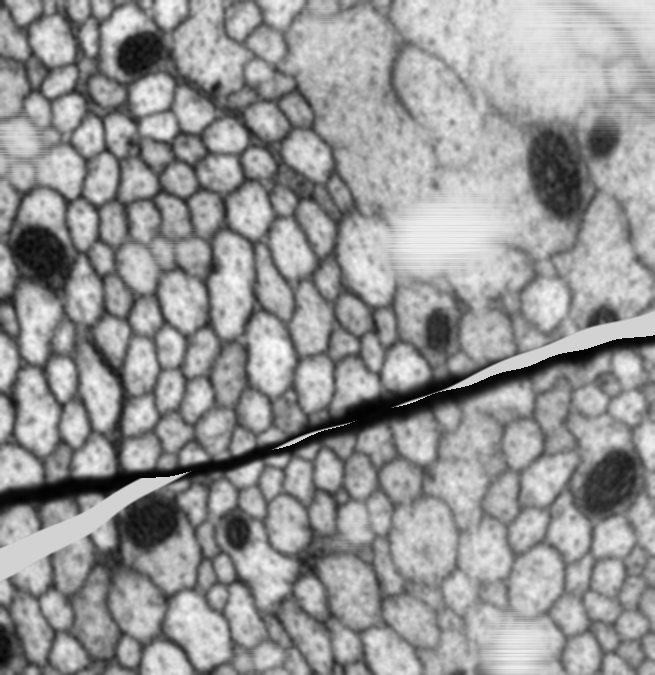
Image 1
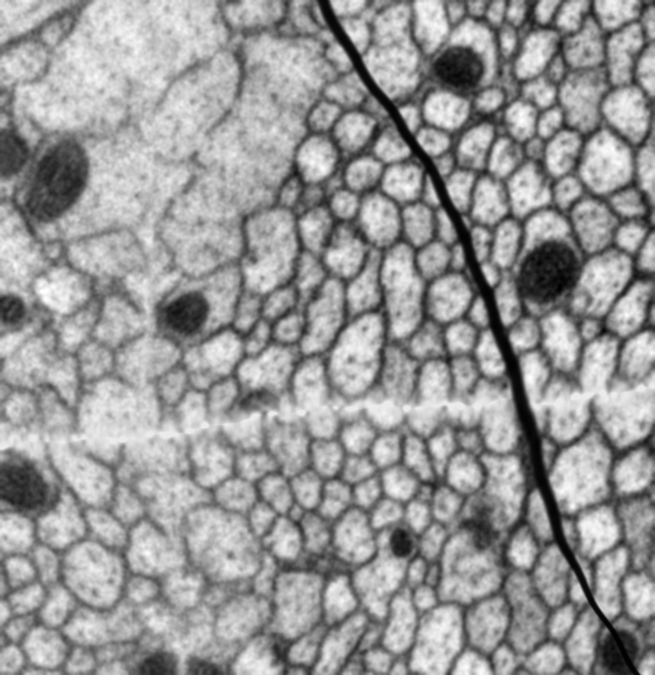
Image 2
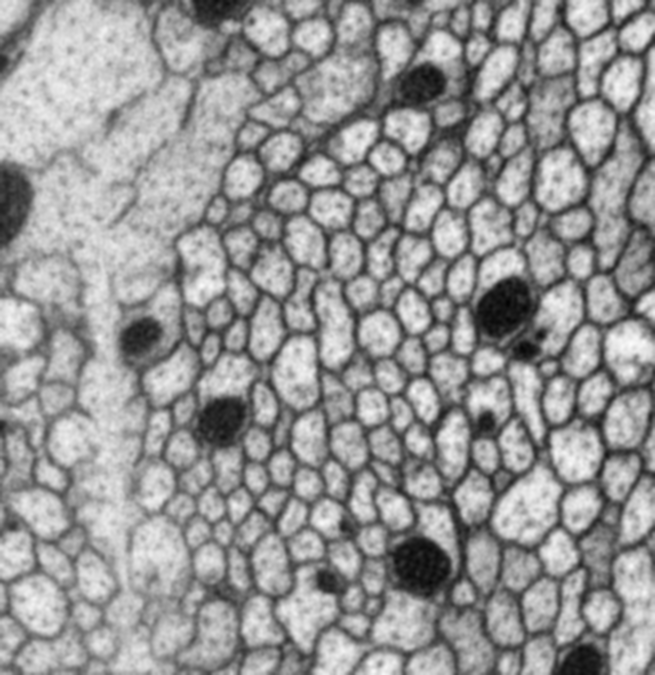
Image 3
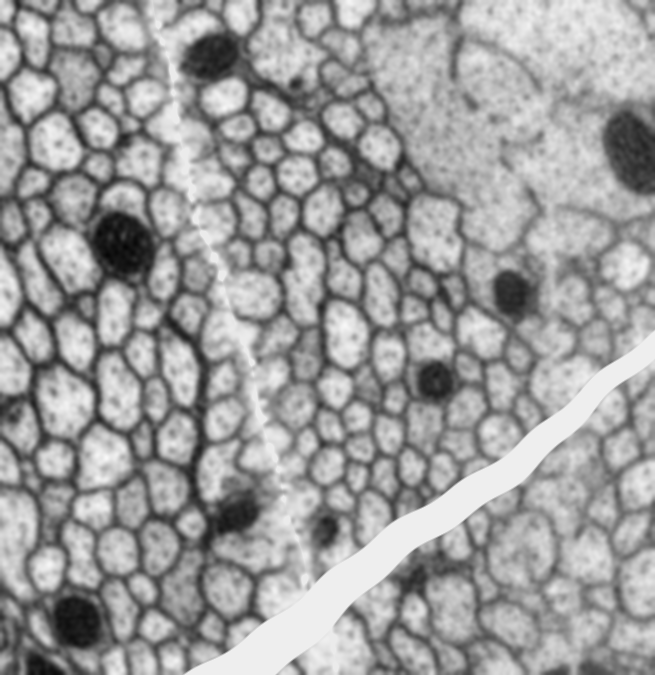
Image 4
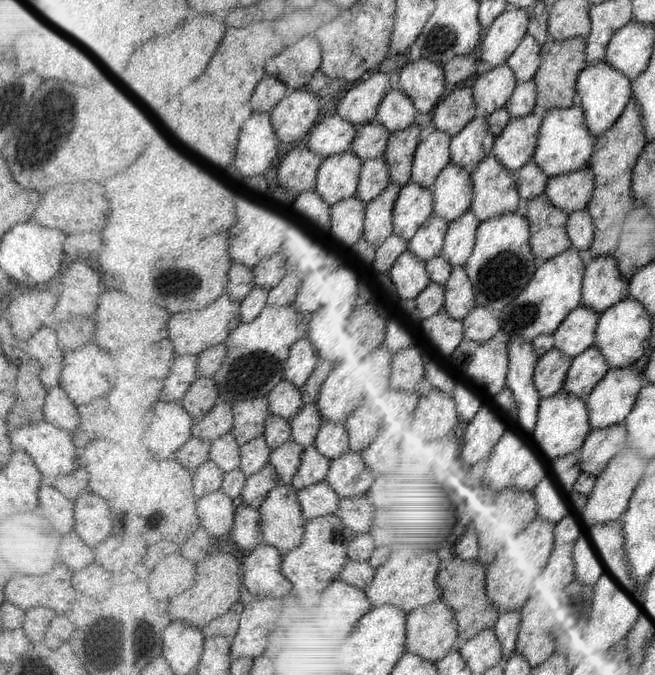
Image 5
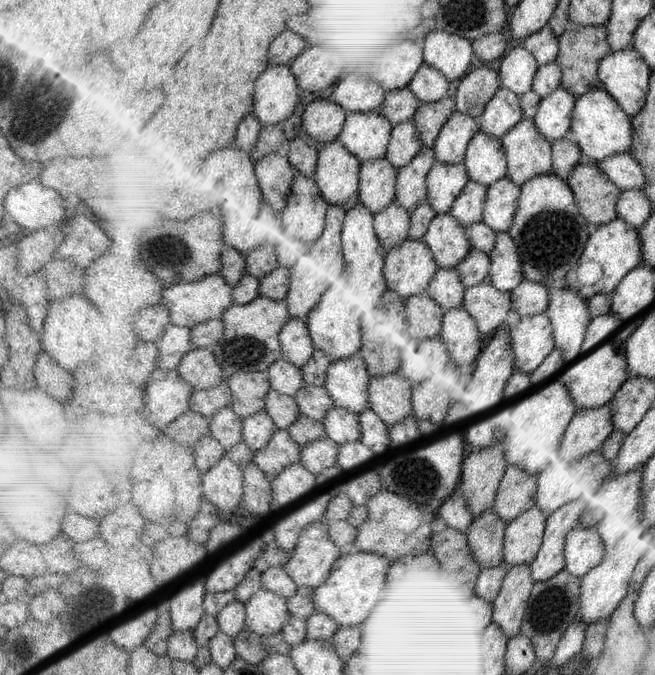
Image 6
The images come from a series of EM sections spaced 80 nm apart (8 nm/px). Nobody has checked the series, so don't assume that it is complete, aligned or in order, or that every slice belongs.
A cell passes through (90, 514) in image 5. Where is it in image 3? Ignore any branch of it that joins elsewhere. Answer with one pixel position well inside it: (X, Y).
(96, 584)

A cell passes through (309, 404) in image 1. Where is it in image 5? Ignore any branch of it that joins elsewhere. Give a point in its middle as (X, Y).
(302, 364)

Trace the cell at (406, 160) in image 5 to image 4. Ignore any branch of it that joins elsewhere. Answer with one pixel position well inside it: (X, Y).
(235, 159)

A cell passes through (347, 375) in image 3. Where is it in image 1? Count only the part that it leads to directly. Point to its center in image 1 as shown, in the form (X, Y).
(199, 349)

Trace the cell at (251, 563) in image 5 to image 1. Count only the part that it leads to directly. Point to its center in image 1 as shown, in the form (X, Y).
(308, 596)

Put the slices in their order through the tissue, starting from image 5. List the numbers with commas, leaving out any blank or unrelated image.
5, 3, 6, 2, 4, 1

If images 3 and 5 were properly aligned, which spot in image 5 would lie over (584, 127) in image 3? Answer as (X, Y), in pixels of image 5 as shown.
(596, 88)

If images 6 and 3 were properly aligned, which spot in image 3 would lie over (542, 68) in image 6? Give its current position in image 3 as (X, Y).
(514, 128)

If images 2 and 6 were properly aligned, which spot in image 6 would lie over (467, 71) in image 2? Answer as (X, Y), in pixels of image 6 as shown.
(475, 14)

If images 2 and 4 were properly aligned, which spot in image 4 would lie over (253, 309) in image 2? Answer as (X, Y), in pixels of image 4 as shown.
(451, 288)

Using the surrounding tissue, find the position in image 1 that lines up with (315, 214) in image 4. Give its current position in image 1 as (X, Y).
(246, 217)

